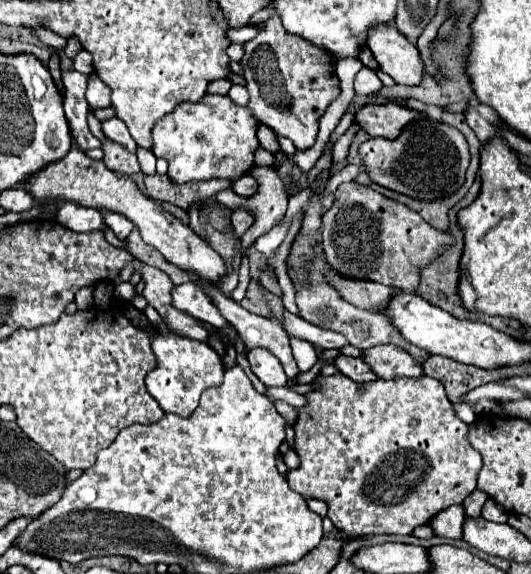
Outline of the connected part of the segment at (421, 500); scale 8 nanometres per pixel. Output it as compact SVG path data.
M336 373L332 377L318 375L312 381L312 391L306 393L304 397L306 397L308 403L304 407L296 407L296 423L294 423L294 431L296 431L294 451L298 453L300 467L298 469L288 469L286 481L288 481L290 489L298 491L306 499L326 501L328 503L328 517L332 519L332 523L336 525L336 529L340 529L346 537L364 537L364 535L374 535L374 533L408 535L408 533L412 533L414 527L426 525L436 513L448 509L450 505L462 503L476 489L476 479L478 479L478 473L482 469L482 457L468 443L468 439L466 439L468 425L462 423L458 419L458 415L454 413L452 403L448 401L448 397L444 393L444 387L442 387L442 383L438 379L422 375L418 379L396 377L396 379L390 379L390 381L376 379L372 383L356 383L352 379L346 379L342 373Z

